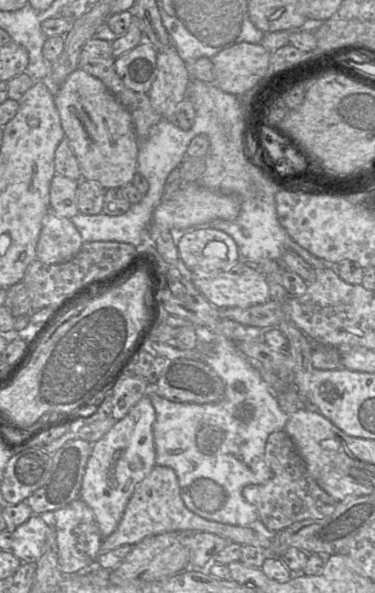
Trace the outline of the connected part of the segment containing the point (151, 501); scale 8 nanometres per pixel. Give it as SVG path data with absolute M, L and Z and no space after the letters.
M155 465L151 472L135 487L117 528L112 534L103 539L101 552L111 551L122 545L135 545L149 536L179 531L212 533L240 545L261 547L268 553L272 539L270 534L267 537L249 527L222 524L204 519L191 512L181 499L175 471L166 466Z

